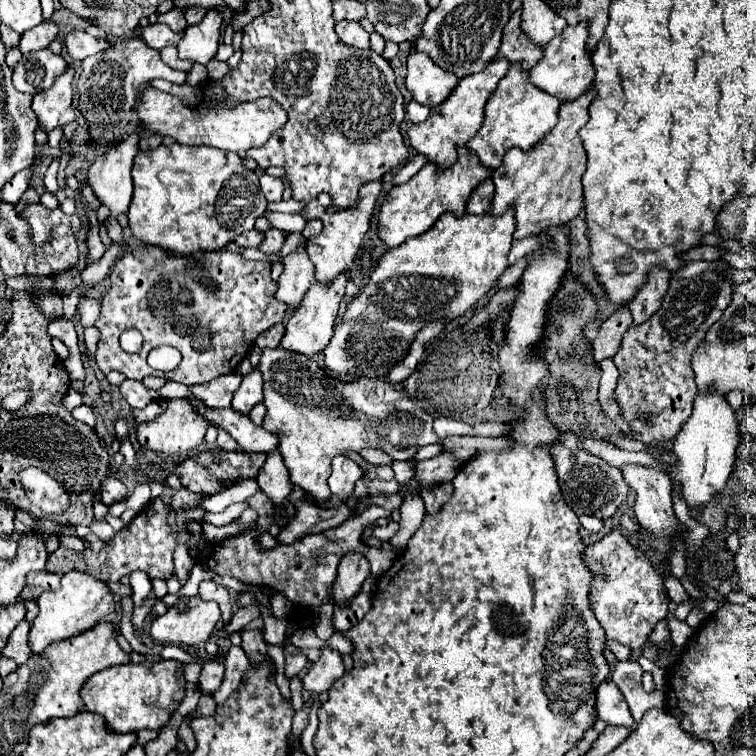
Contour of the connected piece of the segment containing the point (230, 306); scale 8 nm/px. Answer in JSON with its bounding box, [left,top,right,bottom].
[96,246,284,384]

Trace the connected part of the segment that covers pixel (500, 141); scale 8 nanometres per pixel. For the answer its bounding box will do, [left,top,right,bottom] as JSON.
[466,66,560,168]

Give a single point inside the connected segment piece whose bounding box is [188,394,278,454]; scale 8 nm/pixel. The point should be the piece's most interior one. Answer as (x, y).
(251, 438)

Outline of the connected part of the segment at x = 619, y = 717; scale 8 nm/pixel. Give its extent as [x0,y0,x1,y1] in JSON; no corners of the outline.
[596,680,636,728]

